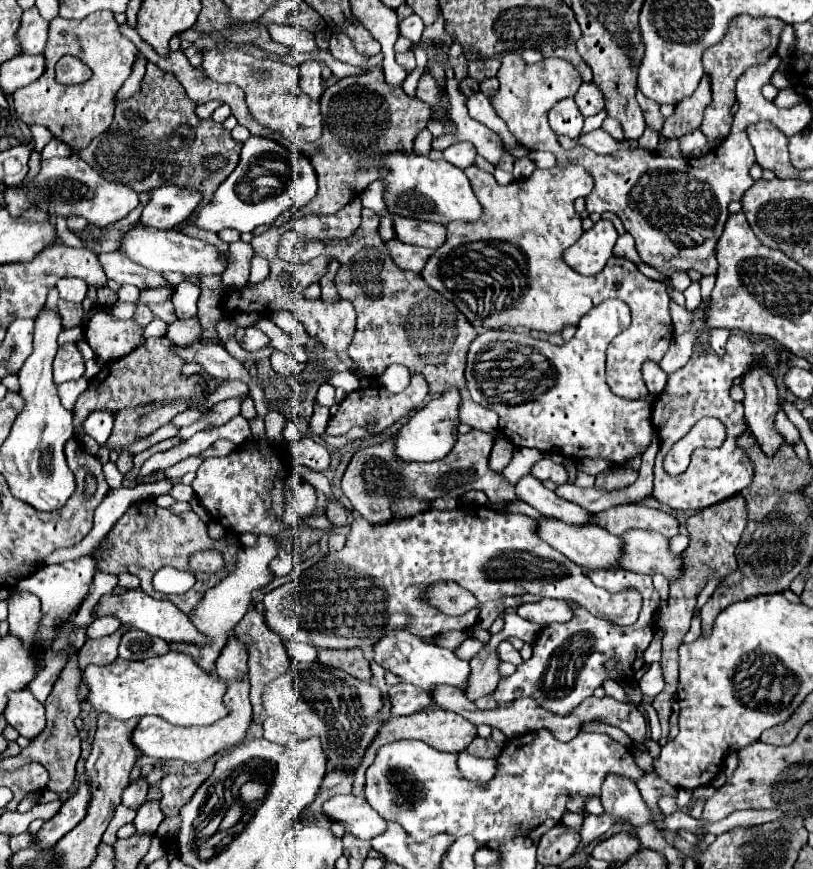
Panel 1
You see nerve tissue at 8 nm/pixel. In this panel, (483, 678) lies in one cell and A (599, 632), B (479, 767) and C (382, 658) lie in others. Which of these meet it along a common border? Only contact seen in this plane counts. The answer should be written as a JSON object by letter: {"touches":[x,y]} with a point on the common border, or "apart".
{"A":{"touches":[496,686]},"B":"apart","C":{"touches":[468,676]}}

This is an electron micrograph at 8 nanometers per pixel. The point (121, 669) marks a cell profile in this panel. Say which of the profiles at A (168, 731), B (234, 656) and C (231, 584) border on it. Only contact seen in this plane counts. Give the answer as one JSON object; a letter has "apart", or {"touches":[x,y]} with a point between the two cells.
{"A":{"touches":[194,725]},"B":{"touches":[220,677]},"C":{"touches":[193,659]}}

